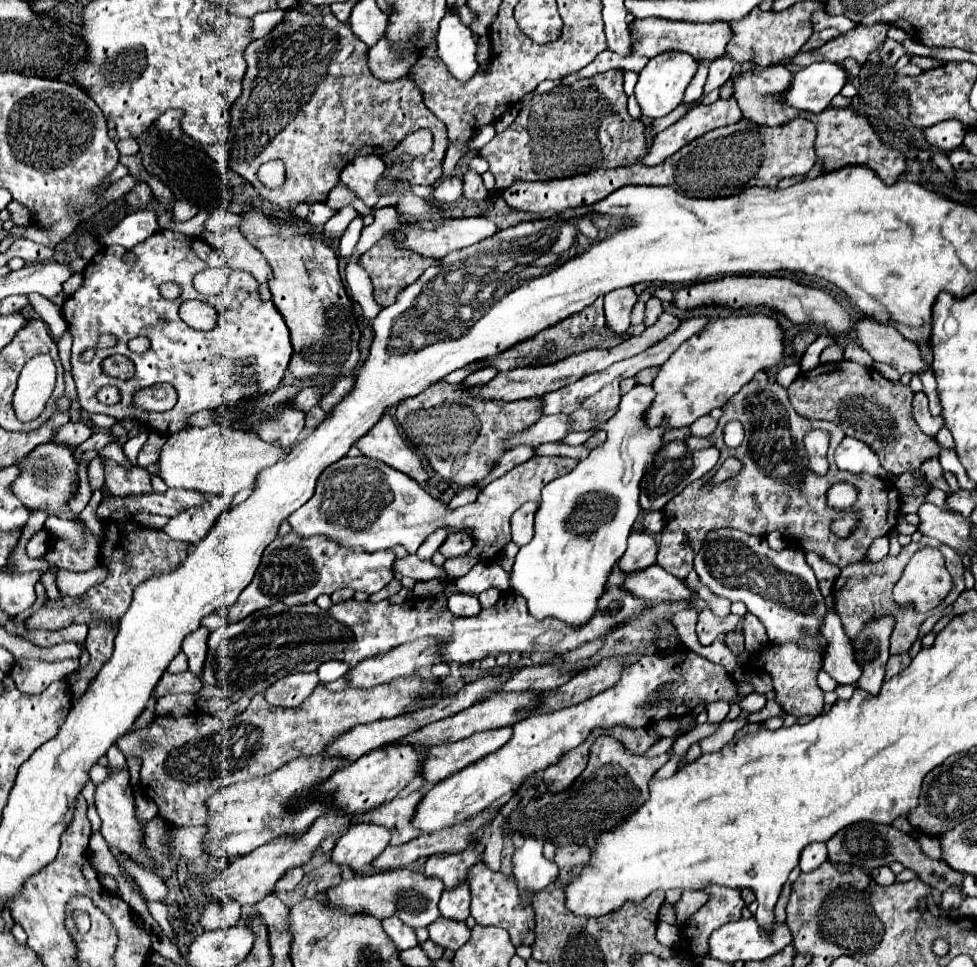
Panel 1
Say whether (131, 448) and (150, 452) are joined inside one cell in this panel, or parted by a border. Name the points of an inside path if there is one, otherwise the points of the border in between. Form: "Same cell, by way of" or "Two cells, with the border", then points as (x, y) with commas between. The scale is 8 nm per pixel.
Two cells, with the border (137, 467), (137, 457), (142, 447), (148, 440), (148, 432)

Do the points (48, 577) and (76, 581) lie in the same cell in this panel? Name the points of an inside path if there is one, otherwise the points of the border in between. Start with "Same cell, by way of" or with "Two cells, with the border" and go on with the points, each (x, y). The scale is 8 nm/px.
Two cells, with the border (58, 569), (56, 584), (57, 589), (59, 591), (59, 595), (61, 595), (61, 597)

